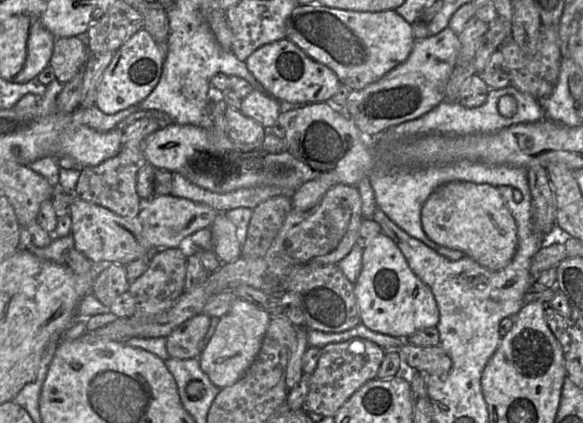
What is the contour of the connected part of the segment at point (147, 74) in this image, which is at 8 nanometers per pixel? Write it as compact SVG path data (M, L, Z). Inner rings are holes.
M141 29L114 53L98 82L95 105L105 114L115 114L140 104L159 82L163 64L163 52L157 42L146 30Z

